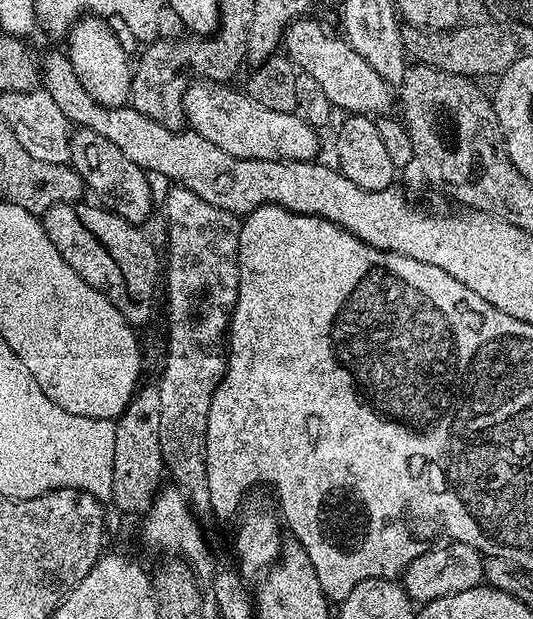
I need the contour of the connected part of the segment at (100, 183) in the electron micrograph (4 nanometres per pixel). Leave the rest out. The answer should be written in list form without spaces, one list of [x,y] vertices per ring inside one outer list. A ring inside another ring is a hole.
[[[86,127],[75,129],[70,136],[70,161],[69,163],[81,176],[85,187],[100,198],[99,203],[103,209],[110,210],[122,219],[140,226],[147,220],[154,209],[151,198],[150,185],[146,173],[147,171],[128,160],[128,156],[117,148],[116,144],[100,136]]]

